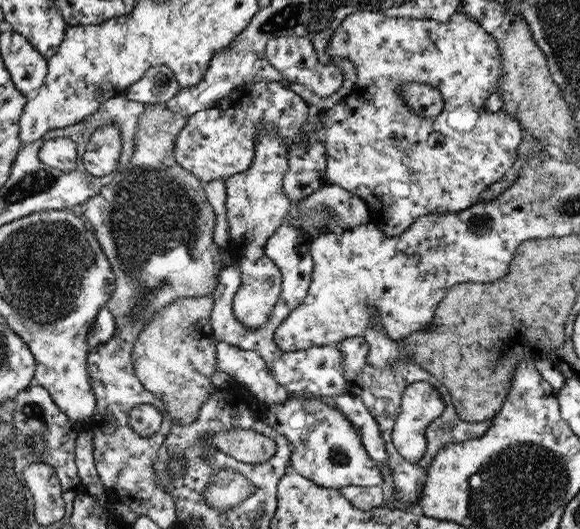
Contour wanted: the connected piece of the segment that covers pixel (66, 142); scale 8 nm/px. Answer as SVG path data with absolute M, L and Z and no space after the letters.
M63 136L49 139L42 142L37 156L47 166L63 170L67 174L77 168L77 143Z

